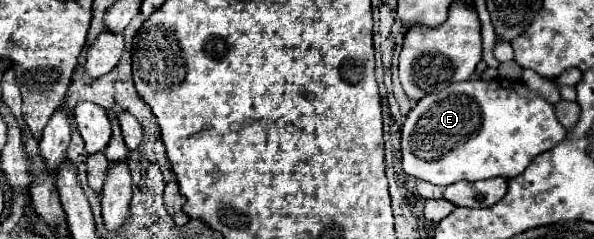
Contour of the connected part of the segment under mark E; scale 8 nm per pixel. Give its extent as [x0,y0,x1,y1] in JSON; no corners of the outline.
[401,78,565,186]

